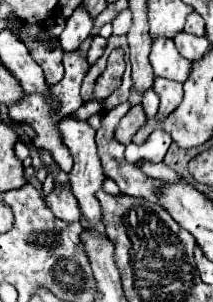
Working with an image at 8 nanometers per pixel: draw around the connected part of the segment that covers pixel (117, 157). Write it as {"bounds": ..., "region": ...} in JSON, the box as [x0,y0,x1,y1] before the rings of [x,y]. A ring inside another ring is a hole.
{"bounds":[97,103,163,205],"region":[[[121,103],[109,113],[105,113],[101,127],[97,129],[97,147],[99,157],[103,165],[103,173],[111,177],[123,195],[129,197],[143,197],[145,201],[155,201],[159,205],[157,189],[163,185],[159,179],[151,179],[145,173],[139,173],[139,169],[123,159],[123,147],[119,141],[113,139],[113,129],[121,121],[121,117],[129,111],[129,103]]]}

